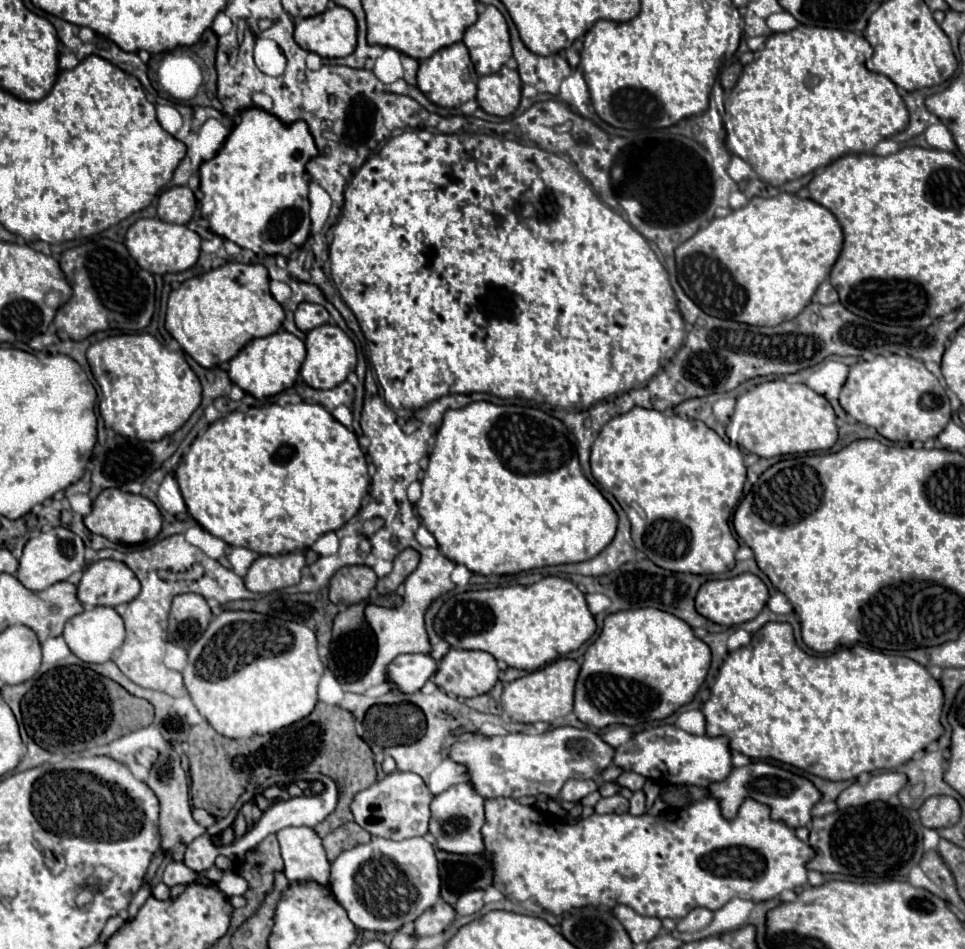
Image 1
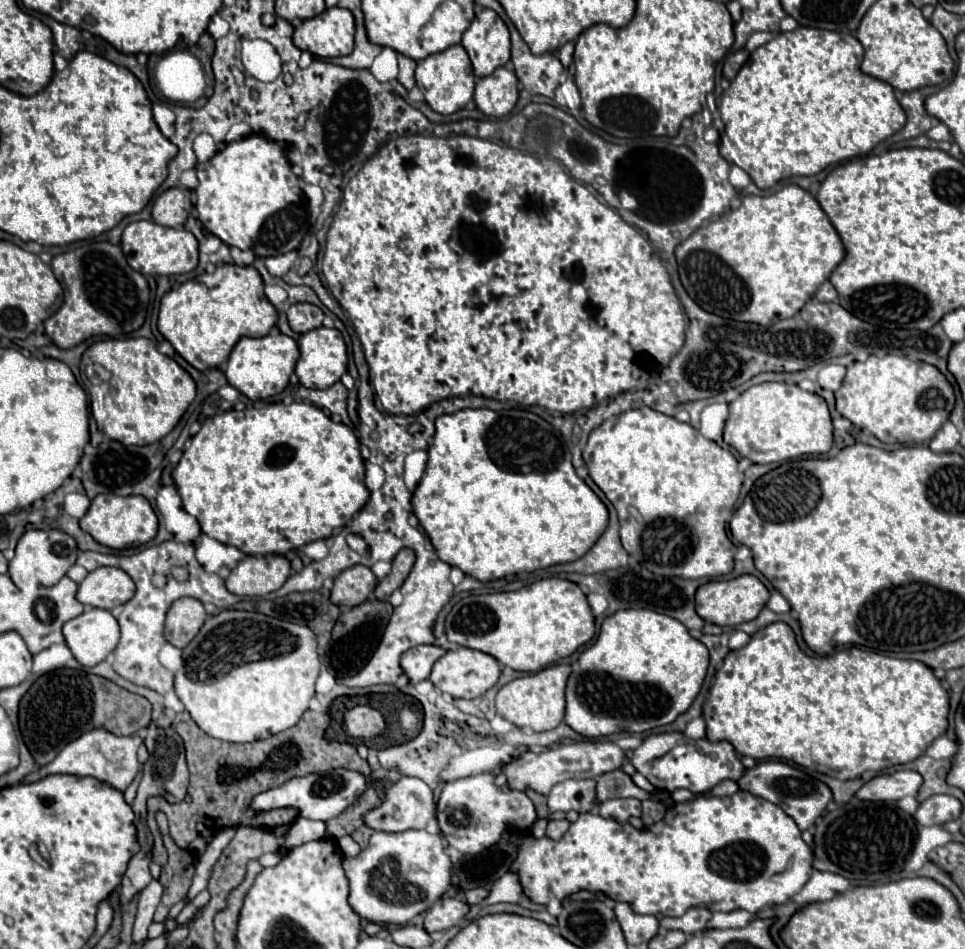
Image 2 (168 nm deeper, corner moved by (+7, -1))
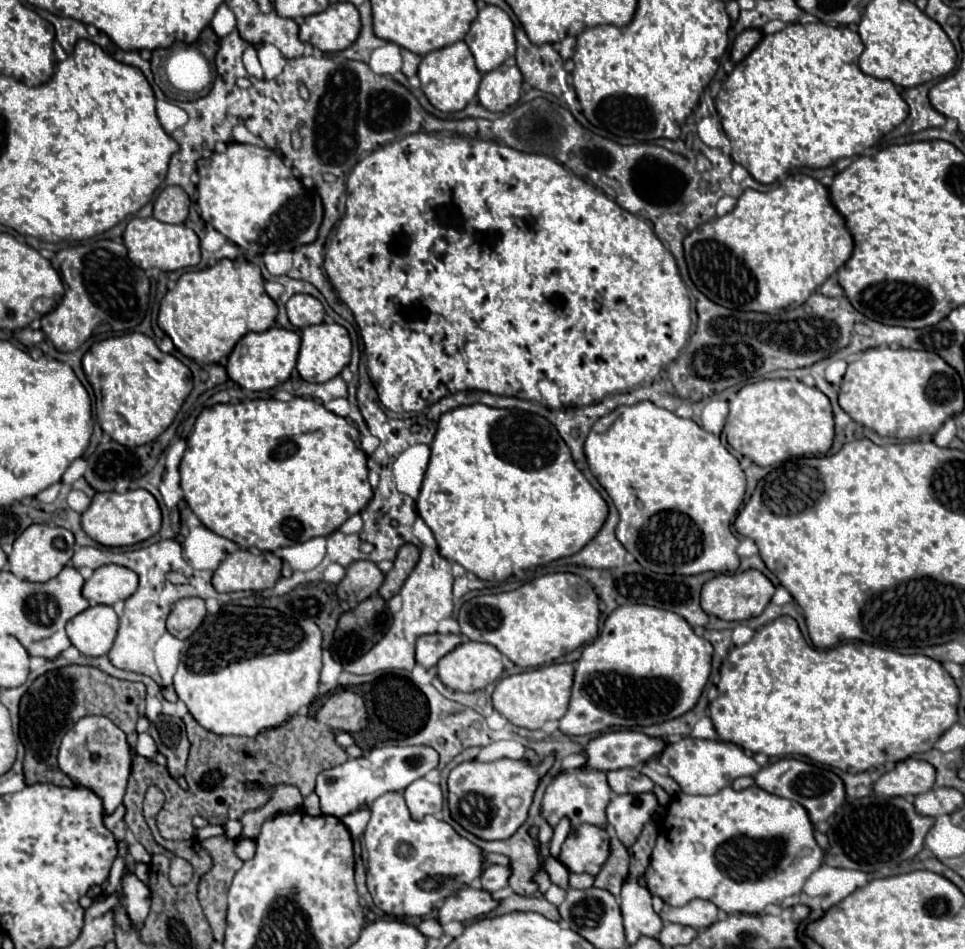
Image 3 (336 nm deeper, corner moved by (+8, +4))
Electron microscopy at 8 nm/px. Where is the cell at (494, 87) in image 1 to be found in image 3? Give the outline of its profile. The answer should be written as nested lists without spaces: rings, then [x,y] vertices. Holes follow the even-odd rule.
[[[500,66],[482,76],[478,102],[490,112],[504,112],[520,98],[522,74],[516,66]]]

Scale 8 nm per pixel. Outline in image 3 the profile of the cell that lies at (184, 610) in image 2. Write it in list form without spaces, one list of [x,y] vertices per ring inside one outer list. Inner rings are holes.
[[[180,598],[168,616],[168,632],[178,640],[186,640],[204,620],[206,604],[202,598]]]

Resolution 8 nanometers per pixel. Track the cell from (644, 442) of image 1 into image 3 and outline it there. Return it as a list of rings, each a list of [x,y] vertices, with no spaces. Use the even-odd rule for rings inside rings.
[[[644,400],[644,402],[638,402],[634,406],[618,406],[614,412],[610,412],[608,416],[600,418],[588,438],[586,438],[586,444],[584,444],[584,454],[586,454],[586,460],[588,460],[588,466],[594,474],[594,478],[600,482],[600,486],[608,492],[608,496],[612,498],[614,506],[618,508],[618,514],[620,514],[620,524],[616,528],[616,538],[624,544],[624,548],[638,560],[640,566],[652,570],[652,572],[660,572],[660,574],[702,574],[702,572],[734,572],[738,568],[738,554],[736,554],[736,548],[738,548],[738,538],[732,534],[730,530],[730,524],[732,520],[736,518],[736,512],[744,500],[744,490],[746,490],[746,476],[740,468],[740,462],[726,450],[726,446],[720,442],[718,436],[706,432],[704,428],[700,428],[694,420],[686,420],[686,418],[680,418],[676,416],[674,412],[666,410],[666,408],[660,408],[656,404],[652,404],[650,400]]]

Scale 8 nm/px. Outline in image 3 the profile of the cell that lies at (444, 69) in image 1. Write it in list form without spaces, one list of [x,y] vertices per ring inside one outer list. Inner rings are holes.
[[[454,42],[446,48],[426,54],[418,66],[418,78],[422,82],[422,92],[434,108],[442,112],[458,112],[476,96],[482,74],[478,72],[468,46],[464,42]]]

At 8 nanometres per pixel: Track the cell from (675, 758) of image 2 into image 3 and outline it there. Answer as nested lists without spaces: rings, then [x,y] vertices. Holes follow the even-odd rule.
[[[682,738],[680,742],[668,744],[658,756],[658,762],[668,768],[668,776],[676,780],[686,794],[712,794],[720,788],[732,786],[740,776],[754,776],[760,766],[748,756],[740,746],[722,740],[700,740],[700,738]]]

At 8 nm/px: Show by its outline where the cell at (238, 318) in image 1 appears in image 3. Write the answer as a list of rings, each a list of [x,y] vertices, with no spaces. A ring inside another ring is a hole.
[[[220,260],[212,268],[198,270],[198,272],[184,272],[176,286],[166,292],[160,302],[158,312],[158,326],[172,338],[174,346],[188,358],[198,364],[214,364],[228,356],[234,344],[248,332],[264,332],[276,322],[278,313],[274,300],[264,292],[264,280],[260,268],[246,260]]]

